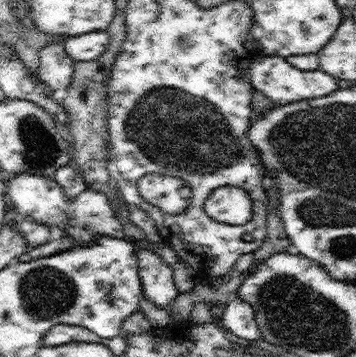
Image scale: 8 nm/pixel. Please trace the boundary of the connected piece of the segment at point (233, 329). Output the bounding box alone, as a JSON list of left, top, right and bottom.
[222,297,262,341]

